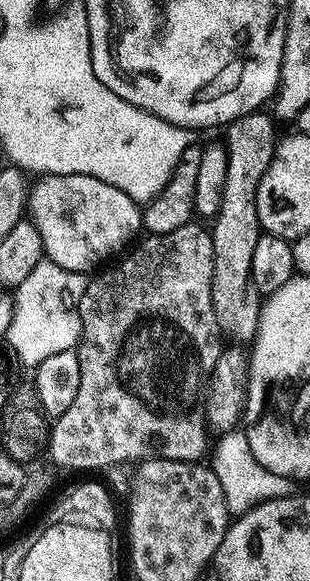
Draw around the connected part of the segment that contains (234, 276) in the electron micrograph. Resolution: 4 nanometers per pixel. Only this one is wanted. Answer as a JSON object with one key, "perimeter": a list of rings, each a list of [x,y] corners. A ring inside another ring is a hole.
{"perimeter":[[[256,111],[239,117],[226,126],[225,144],[229,171],[225,175],[225,191],[221,199],[221,207],[210,226],[213,255],[215,256],[213,279],[211,280],[213,315],[217,319],[220,334],[226,340],[228,337],[229,340],[236,341],[243,347],[250,346],[251,342],[255,340],[261,304],[261,294],[257,291],[251,278],[253,250],[257,248],[257,239],[261,232],[257,219],[255,196],[257,187],[273,159],[277,144],[276,122],[270,116],[267,118],[265,114],[266,112]]]}

